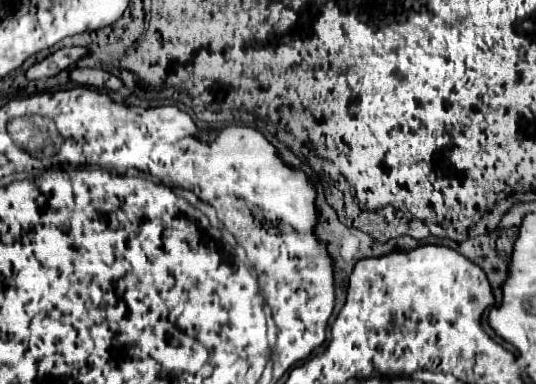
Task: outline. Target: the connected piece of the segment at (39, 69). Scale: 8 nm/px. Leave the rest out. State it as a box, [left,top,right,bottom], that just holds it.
[27,46,89,80]

